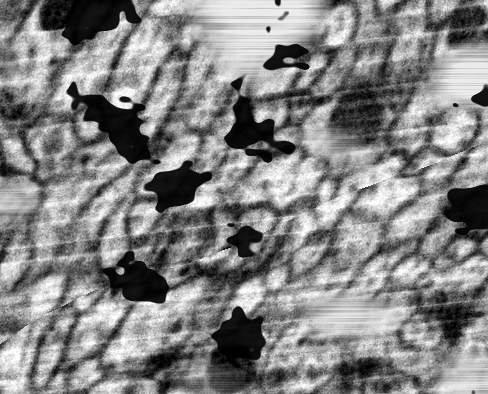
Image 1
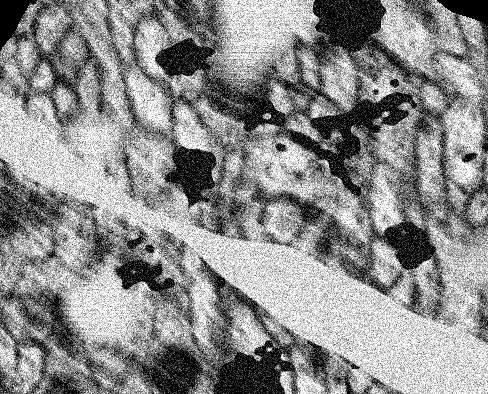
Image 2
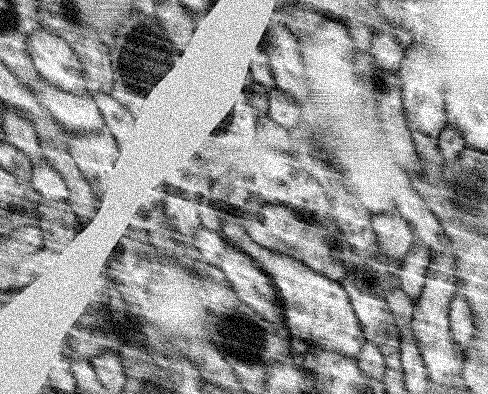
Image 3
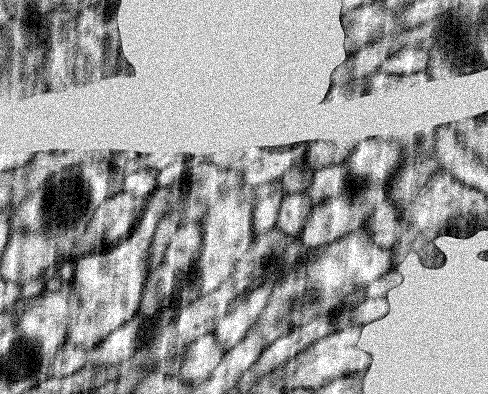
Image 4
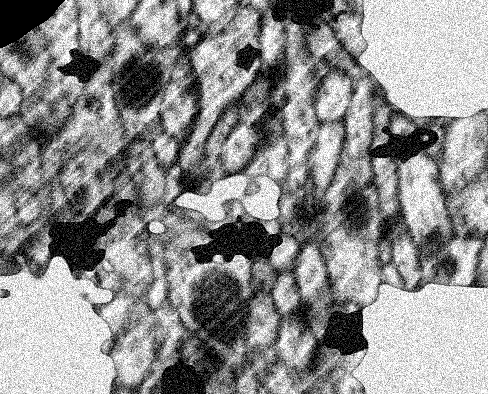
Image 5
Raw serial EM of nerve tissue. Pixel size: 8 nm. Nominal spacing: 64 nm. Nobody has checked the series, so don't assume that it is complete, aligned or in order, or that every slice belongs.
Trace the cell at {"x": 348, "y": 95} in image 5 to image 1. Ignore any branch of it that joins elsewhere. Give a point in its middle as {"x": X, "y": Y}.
{"x": 144, "y": 214}

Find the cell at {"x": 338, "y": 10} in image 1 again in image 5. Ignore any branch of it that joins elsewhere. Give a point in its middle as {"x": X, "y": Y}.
{"x": 297, "y": 341}

